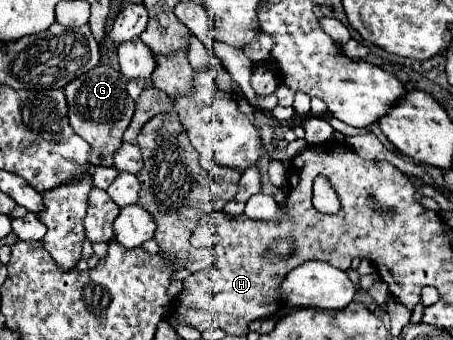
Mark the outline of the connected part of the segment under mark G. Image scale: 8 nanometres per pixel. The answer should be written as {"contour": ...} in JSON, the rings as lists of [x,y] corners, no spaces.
{"contour":[[[96,65],[92,71],[80,75],[64,89],[68,99],[68,119],[76,135],[92,145],[94,165],[114,165],[114,153],[122,145],[122,133],[134,115],[134,99],[126,91],[126,81],[110,65]]]}

